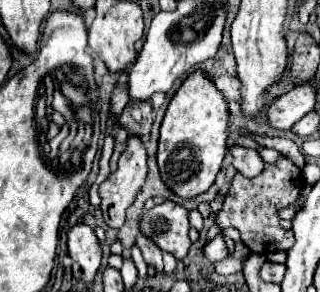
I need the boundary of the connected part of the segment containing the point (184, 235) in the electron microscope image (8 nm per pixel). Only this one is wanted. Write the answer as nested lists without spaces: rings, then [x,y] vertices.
[[[171,200],[147,210],[141,218],[141,230],[161,250],[171,252],[177,260],[181,260],[191,246],[189,210]]]

